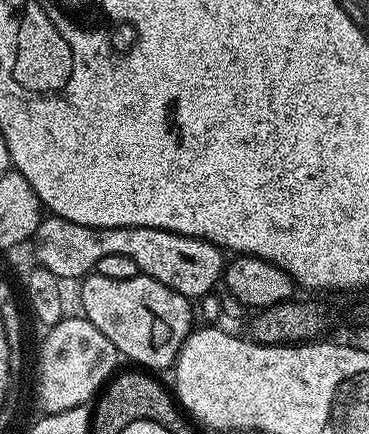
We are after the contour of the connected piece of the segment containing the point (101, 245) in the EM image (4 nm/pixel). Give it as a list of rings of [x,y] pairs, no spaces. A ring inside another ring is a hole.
[[[45,215],[30,241],[36,247],[39,267],[50,270],[61,282],[79,281],[95,273],[98,262],[106,254],[122,254],[134,262],[137,273],[170,286],[178,294],[189,298],[204,296],[215,284],[221,283],[226,267],[225,253],[217,244],[198,238],[167,232],[161,228],[95,228],[70,222],[61,216]]]

